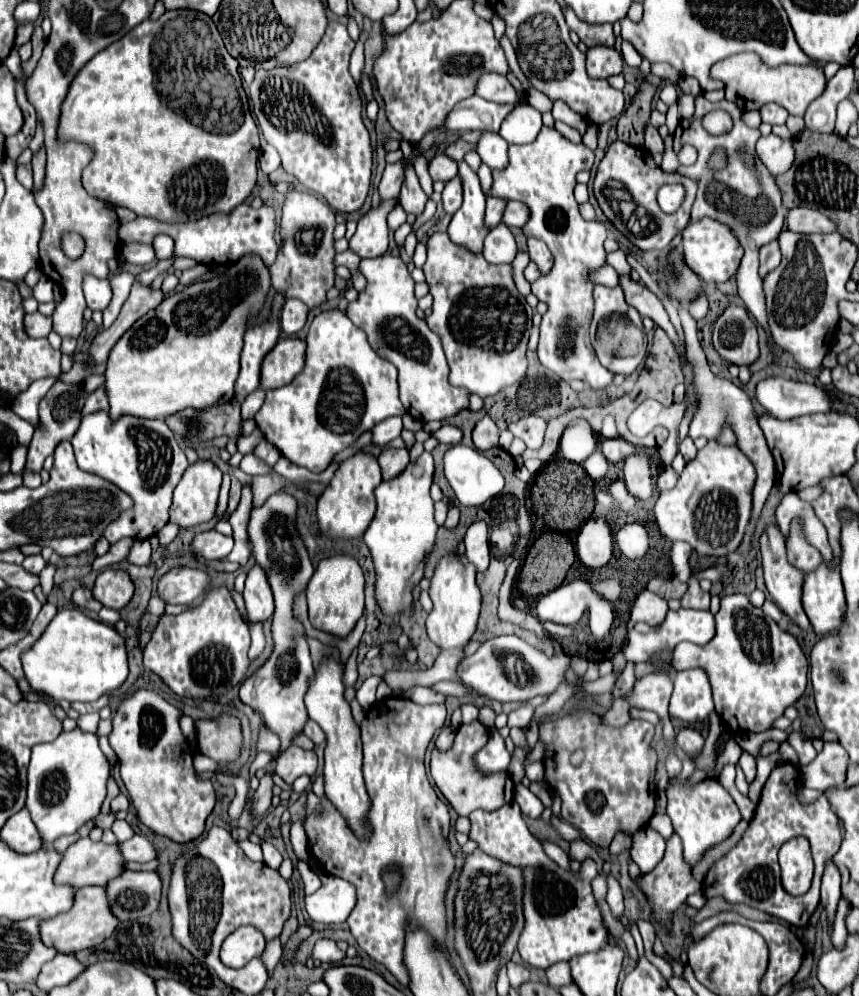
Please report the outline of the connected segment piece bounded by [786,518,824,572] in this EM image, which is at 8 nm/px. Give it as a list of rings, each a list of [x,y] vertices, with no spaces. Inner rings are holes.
[[[796,518],[790,524],[790,532],[786,538],[786,554],[788,554],[788,562],[804,572],[812,572],[820,564],[824,564],[824,558],[820,558],[822,554],[804,538],[804,528],[800,518]]]

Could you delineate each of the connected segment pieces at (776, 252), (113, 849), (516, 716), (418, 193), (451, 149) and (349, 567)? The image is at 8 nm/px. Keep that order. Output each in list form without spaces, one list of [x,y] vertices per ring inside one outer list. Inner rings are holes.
[[[772,240],[760,248],[760,276],[766,276],[778,264],[780,264],[780,246],[778,240]]]
[[[80,838],[72,846],[68,846],[68,850],[64,852],[64,858],[56,870],[56,882],[64,882],[78,888],[92,886],[92,884],[106,886],[110,880],[118,878],[124,870],[126,870],[126,860],[120,854],[118,842],[106,846],[104,842],[92,842],[90,838]]]
[[[536,696],[536,698],[528,700],[524,706],[512,710],[512,712],[508,714],[508,726],[510,726],[510,728],[514,728],[514,726],[526,728],[526,726],[530,724],[530,720],[532,720],[532,714],[534,714],[536,706],[540,706],[540,704],[544,704],[544,702],[546,702],[546,696]]]
[[[412,168],[406,170],[406,178],[404,178],[404,186],[402,186],[402,192],[398,196],[398,202],[400,202],[400,206],[404,208],[406,214],[420,216],[424,212],[428,196],[424,194],[424,190],[418,182],[418,176]]]
[[[458,140],[458,142],[450,144],[450,146],[446,148],[446,152],[444,152],[444,154],[448,154],[450,158],[454,158],[456,162],[462,162],[462,160],[464,160],[464,154],[466,154],[466,152],[470,152],[470,150],[476,150],[476,144],[470,144],[470,142]]]
[[[332,556],[316,566],[316,574],[308,584],[308,620],[316,630],[346,638],[364,614],[364,574],[350,556]]]

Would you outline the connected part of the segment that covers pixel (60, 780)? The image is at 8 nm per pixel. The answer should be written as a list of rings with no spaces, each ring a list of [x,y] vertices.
[[[74,728],[72,732],[62,732],[54,742],[36,744],[32,748],[32,758],[28,766],[26,808],[30,810],[32,820],[40,830],[40,836],[44,836],[42,848],[48,848],[58,836],[74,834],[82,824],[86,824],[90,818],[100,814],[100,806],[108,796],[108,786],[106,786],[108,778],[110,778],[110,762],[106,754],[100,750],[96,734],[86,734],[80,728]]]

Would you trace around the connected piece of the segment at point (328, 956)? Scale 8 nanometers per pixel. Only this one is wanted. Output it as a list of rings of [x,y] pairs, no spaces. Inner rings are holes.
[[[318,940],[314,946],[314,959],[328,964],[338,964],[346,958],[346,952],[342,952],[334,940]]]

